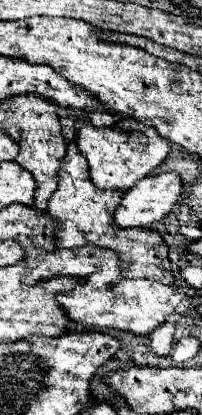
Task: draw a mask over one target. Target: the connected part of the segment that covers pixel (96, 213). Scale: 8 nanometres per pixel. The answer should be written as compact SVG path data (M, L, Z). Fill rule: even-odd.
M75 140L67 146L67 156L61 162L59 170L59 188L49 200L49 214L57 224L55 246L57 248L79 248L79 246L99 246L117 252L121 260L123 278L149 278L161 284L173 284L173 268L167 258L169 250L163 244L163 238L145 228L117 228L113 222L113 210L121 202L121 190L99 190L89 178L89 166L85 156L77 150Z

